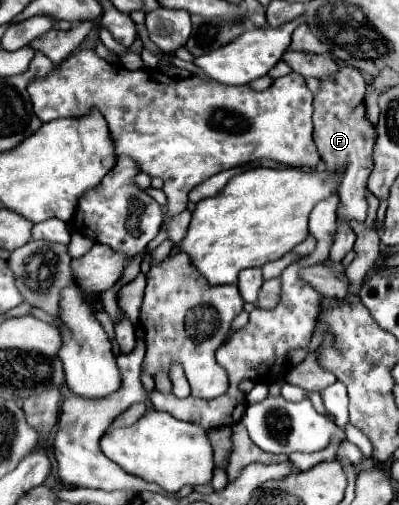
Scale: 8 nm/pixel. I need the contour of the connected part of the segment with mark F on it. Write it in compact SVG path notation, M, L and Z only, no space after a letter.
M341 67L341 71L329 79L321 79L321 91L315 95L315 113L313 113L313 139L319 149L321 161L327 171L339 173L339 209L337 215L345 221L357 219L365 221L367 217L367 177L373 169L373 145L375 145L375 129L365 117L365 79L353 67Z

